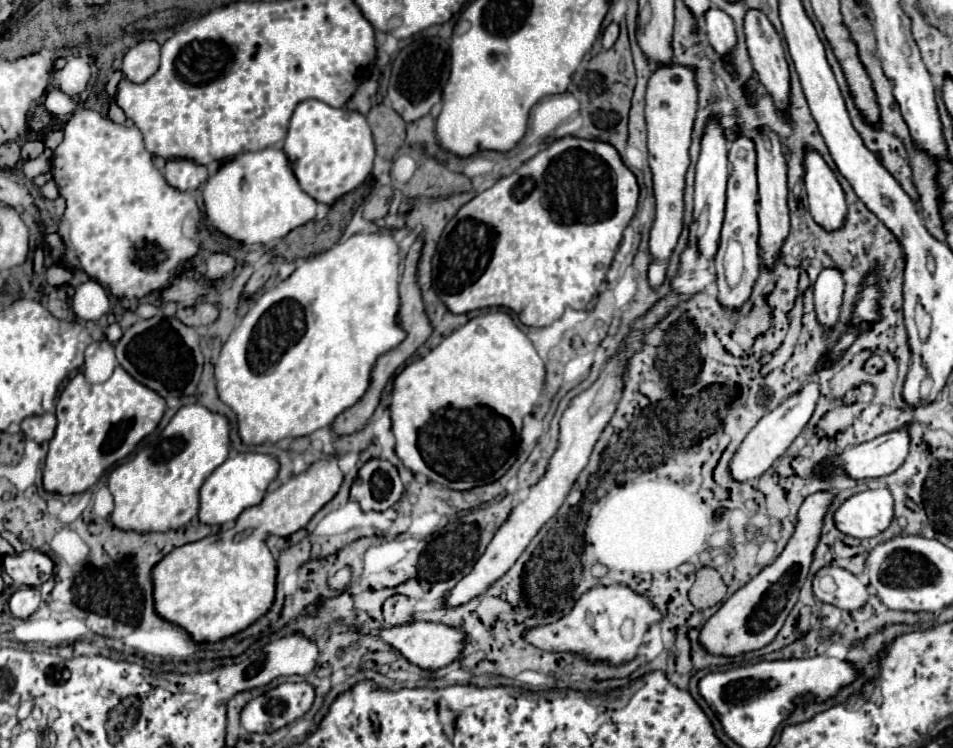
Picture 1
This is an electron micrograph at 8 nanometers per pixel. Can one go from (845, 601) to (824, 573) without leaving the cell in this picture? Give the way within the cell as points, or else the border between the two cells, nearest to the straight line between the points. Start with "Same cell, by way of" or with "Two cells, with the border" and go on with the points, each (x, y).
Same cell, by way of (844, 592), (835, 573)

